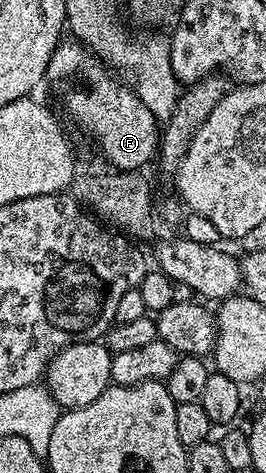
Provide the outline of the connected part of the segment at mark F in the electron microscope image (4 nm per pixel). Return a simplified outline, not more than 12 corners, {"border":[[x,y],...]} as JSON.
{"border":[[83,42],[45,82],[111,168],[155,160],[160,122]]}

